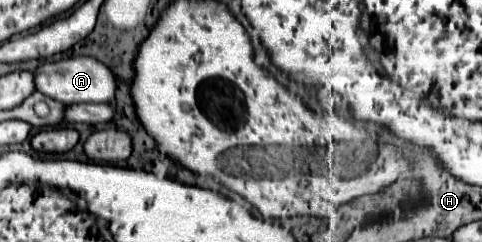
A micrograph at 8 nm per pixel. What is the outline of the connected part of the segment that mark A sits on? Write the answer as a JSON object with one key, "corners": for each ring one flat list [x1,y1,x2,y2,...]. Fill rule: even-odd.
{"corners":[[71,57,63,61,45,61,35,69,35,91,51,97,63,105,71,103,111,103,115,95,113,73,93,57]]}

